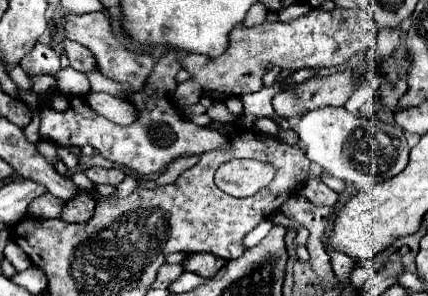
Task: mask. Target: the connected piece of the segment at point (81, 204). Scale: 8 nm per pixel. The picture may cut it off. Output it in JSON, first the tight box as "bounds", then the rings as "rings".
{"bounds":[63,191,95,223],"rings":[[[81,191],[83,195],[75,197],[75,201],[69,201],[63,209],[63,219],[69,223],[85,223],[95,213],[95,201],[87,191]]]}

